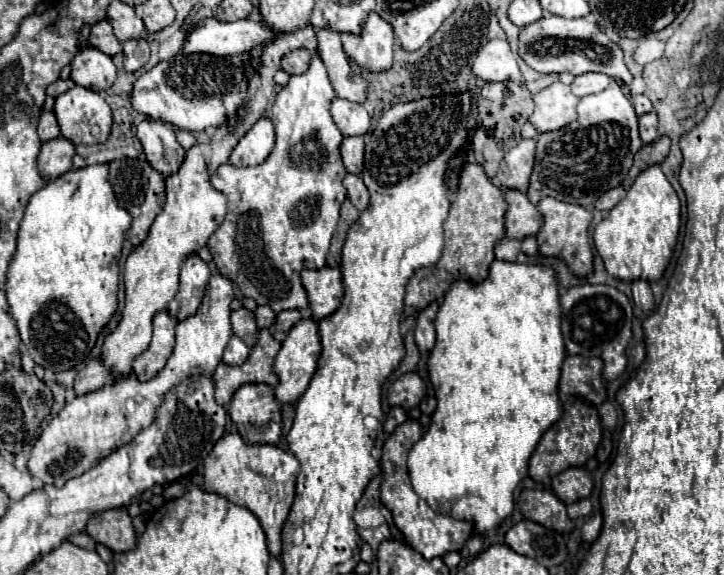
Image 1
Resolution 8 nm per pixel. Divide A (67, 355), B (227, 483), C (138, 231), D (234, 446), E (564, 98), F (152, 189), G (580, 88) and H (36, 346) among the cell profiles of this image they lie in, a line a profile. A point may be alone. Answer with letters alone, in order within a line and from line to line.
A H
B D
C F
E
G

